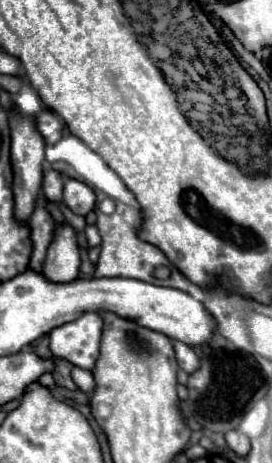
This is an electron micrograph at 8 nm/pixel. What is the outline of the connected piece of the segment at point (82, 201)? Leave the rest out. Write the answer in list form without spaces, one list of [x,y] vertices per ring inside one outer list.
[[[68,178],[64,182],[64,204],[74,214],[86,216],[96,204],[96,194],[88,184],[84,184],[80,180],[74,180],[74,178]]]

